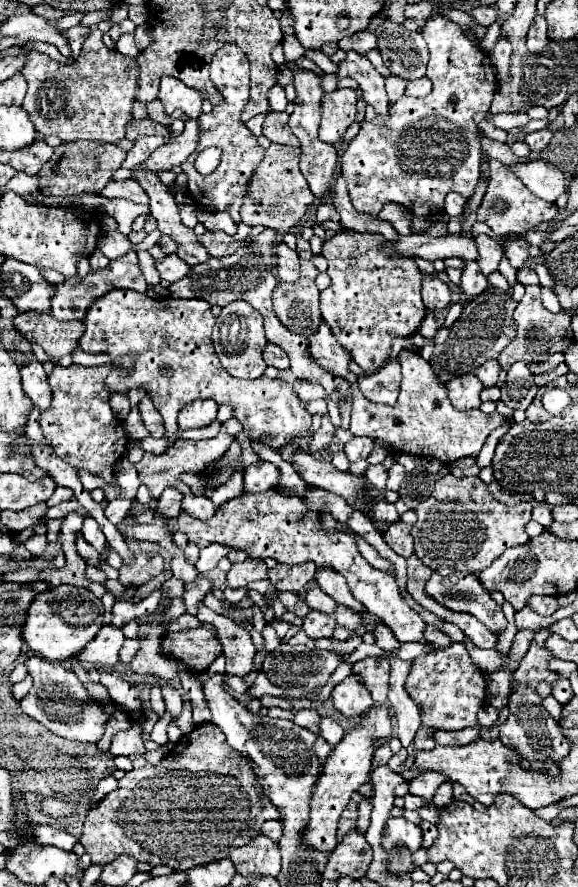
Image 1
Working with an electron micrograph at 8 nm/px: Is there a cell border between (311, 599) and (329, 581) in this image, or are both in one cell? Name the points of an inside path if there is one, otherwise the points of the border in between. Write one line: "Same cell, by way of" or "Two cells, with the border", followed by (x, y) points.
Two cells, with the border (315, 584), (320, 586), (320, 589), (334, 599), (337, 604)

